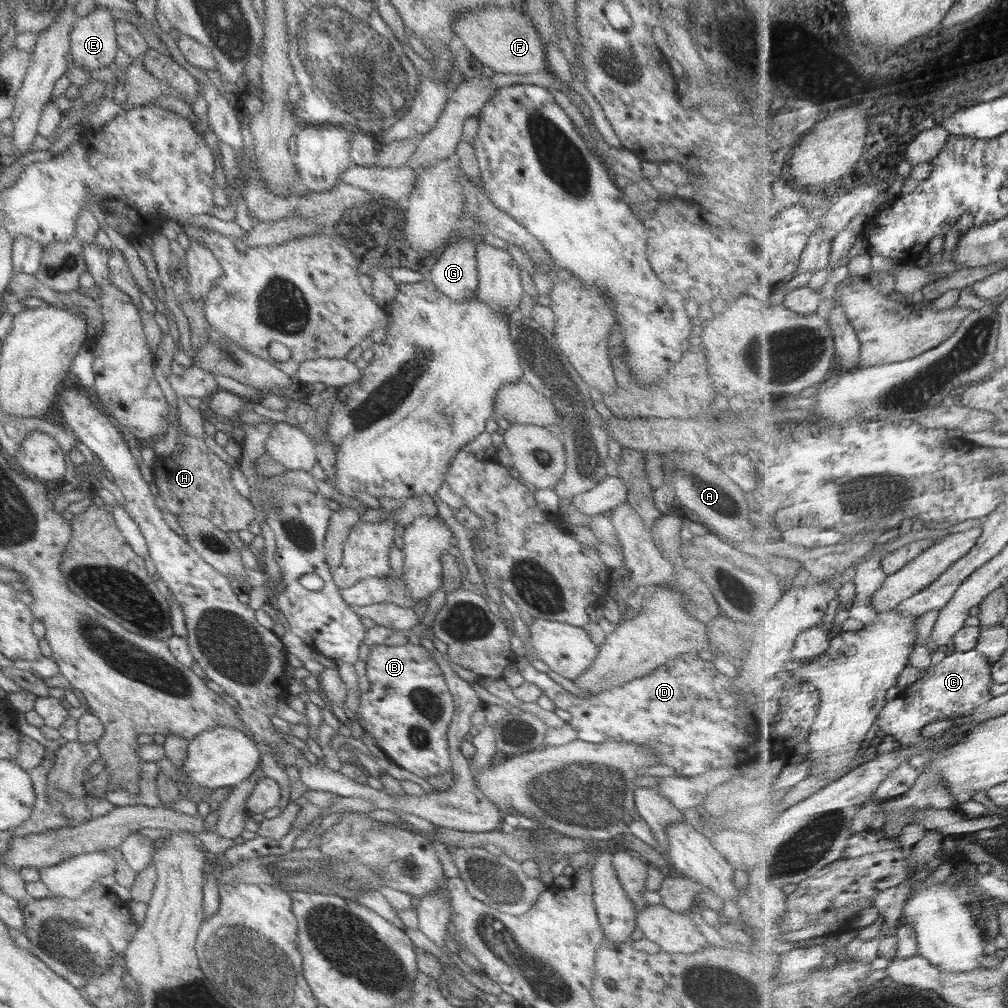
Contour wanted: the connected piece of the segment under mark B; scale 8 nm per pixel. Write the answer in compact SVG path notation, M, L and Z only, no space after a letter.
M421 645L371 646L365 662L369 689L359 695L359 708L354 718L364 731L377 741L377 746L399 768L426 779L439 772L450 770L446 731L455 712L441 669Z

